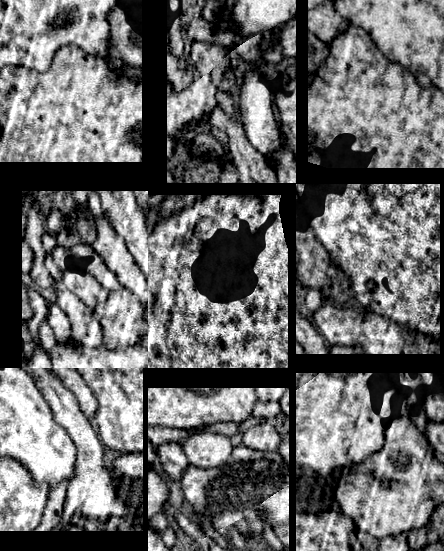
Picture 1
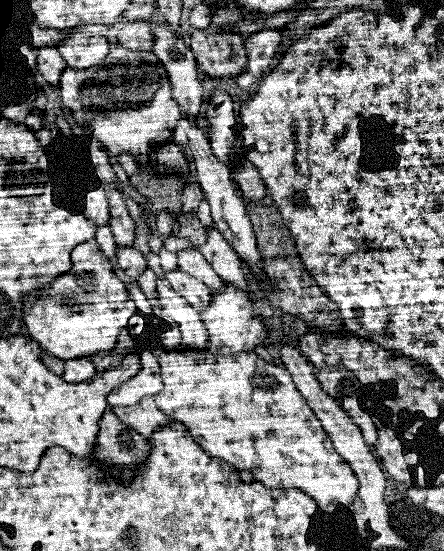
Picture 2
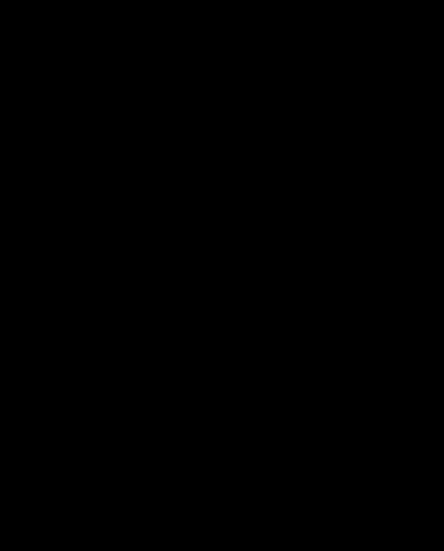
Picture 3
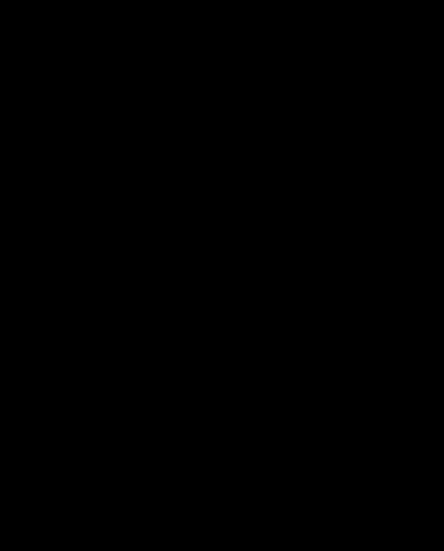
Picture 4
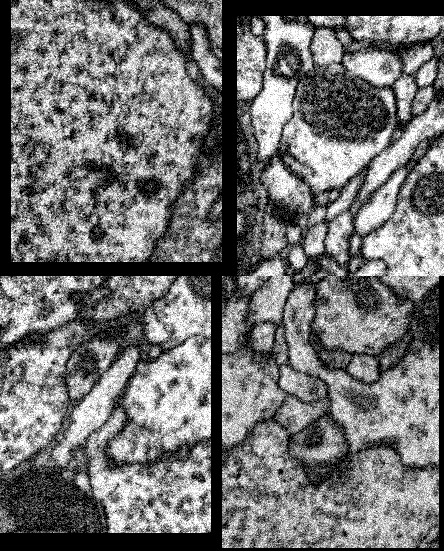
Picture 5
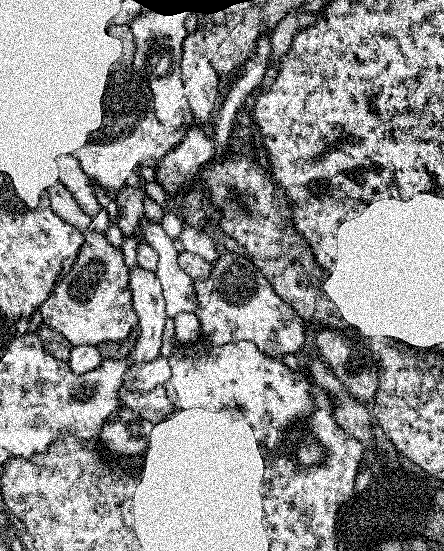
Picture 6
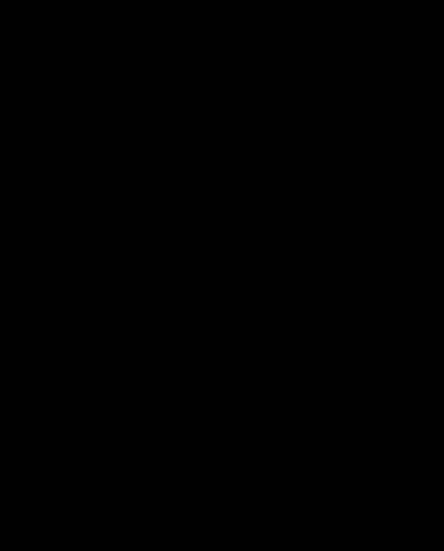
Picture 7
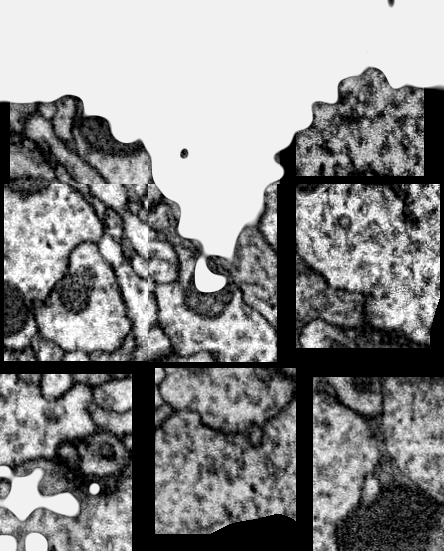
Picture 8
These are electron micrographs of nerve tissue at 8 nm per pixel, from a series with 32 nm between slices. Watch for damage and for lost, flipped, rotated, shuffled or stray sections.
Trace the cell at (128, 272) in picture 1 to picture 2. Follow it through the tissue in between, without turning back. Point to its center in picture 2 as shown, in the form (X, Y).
(225, 262)

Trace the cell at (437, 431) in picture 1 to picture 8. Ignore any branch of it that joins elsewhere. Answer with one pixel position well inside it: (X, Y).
(144, 270)

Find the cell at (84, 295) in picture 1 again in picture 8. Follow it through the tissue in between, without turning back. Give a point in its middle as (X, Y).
(163, 272)

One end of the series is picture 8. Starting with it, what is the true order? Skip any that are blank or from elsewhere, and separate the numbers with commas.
8, 6, 5, 2, 1

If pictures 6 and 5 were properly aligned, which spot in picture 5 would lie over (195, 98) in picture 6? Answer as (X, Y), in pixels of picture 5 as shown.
(273, 128)

